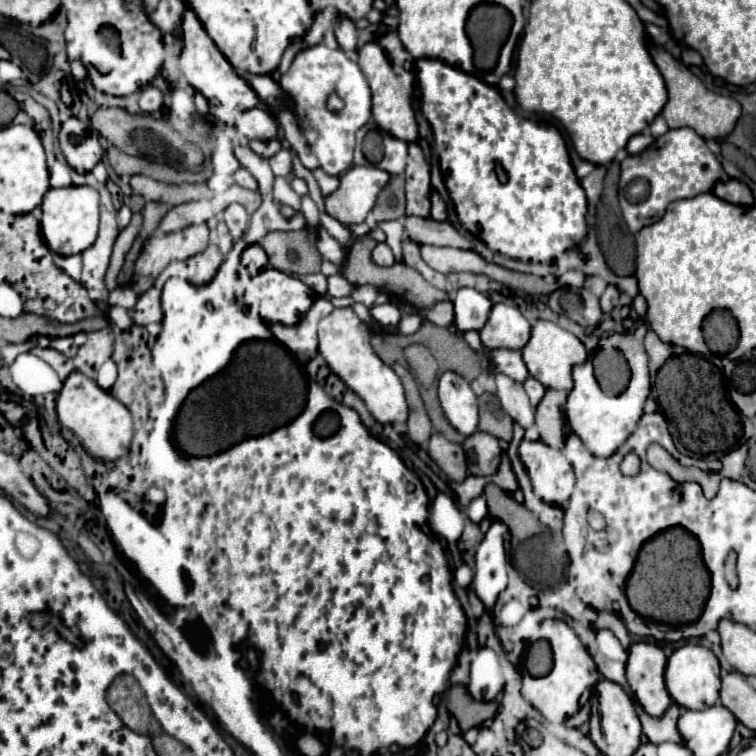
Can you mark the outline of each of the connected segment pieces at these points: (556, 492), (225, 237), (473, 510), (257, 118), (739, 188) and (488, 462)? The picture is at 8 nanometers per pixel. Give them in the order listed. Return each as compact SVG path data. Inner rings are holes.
M523 440L519 446L521 462L531 478L533 492L549 504L561 506L573 490L575 474L565 456L543 442Z
M219 222L217 228L213 230L213 234L211 234L211 242L213 242L215 246L219 246L223 254L227 254L227 252L231 250L231 246L233 246L233 238L231 238L231 234L229 234L229 230L227 230L227 226L225 226L223 222Z
M479 496L479 498L475 498L473 502L471 502L471 506L469 506L469 510L467 510L467 514L469 514L469 518L471 518L471 522L475 522L475 524L479 524L485 516L487 516L487 502L485 502L485 498L483 496Z
M253 108L243 112L239 120L239 130L249 140L273 140L277 138L277 124L273 116L263 108Z
M723 180L723 182L717 182L715 188L713 188L713 194L725 202L731 202L731 204L739 204L739 206L751 206L753 204L753 194L751 190L747 188L747 184L739 182L739 180Z
M475 432L463 442L469 472L475 476L493 476L501 462L499 440L487 432Z

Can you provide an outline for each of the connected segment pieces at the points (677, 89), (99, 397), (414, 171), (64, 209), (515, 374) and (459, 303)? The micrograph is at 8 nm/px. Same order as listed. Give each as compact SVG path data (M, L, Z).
M653 44L651 56L653 56L653 60L655 60L657 68L661 70L665 84L667 84L669 102L665 104L665 110L661 114L665 116L669 128L683 128L683 126L693 128L705 140L723 140L725 136L729 136L733 132L733 128L741 116L741 104L737 100L707 90L703 86L703 82L689 68L685 68L677 58L673 58L661 46Z
M73 372L63 382L63 388L57 398L57 416L59 422L67 430L71 430L79 438L83 448L99 462L115 462L129 452L129 444L133 438L133 422L129 410L109 392L101 390L85 374Z
M413 142L409 144L407 158L407 216L429 216L429 190L431 190L431 174L425 166L425 158L421 148Z
M69 186L69 188L51 188L43 196L41 204L41 230L49 250L71 256L85 252L97 238L99 228L99 194L91 186Z
M489 350L491 356L491 372L503 372L517 382L525 382L529 378L529 370L523 362L519 350Z
M461 288L453 300L455 324L461 332L481 330L489 318L493 302L475 288Z

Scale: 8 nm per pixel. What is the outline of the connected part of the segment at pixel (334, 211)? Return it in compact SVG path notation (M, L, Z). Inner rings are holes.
M353 166L341 174L339 188L325 198L327 214L343 224L361 224L391 174L375 166Z

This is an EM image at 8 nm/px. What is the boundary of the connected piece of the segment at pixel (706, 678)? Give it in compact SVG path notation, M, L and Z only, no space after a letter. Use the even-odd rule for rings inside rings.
M685 644L685 646L677 648L671 654L671 658L667 660L665 684L667 684L667 692L669 692L671 700L677 706L683 706L689 710L705 710L719 702L719 688L721 688L719 660L709 648L705 648L701 644Z

